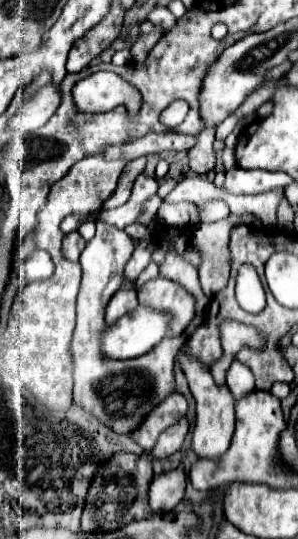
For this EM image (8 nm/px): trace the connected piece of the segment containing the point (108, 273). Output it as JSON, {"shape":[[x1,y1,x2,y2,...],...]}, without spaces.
{"shape":[[97,221,97,233,87,243,81,253,83,279,77,297,77,329,73,335,73,359,75,359,75,387,73,403,91,411,117,433,129,435,135,431,141,421,169,395,175,391,173,379,173,361,179,349,185,343,185,335,163,339,151,353,137,359,109,359,101,355,101,327,105,327,105,307,115,291,123,283,123,267,129,261,135,241,123,231,109,223]]}

